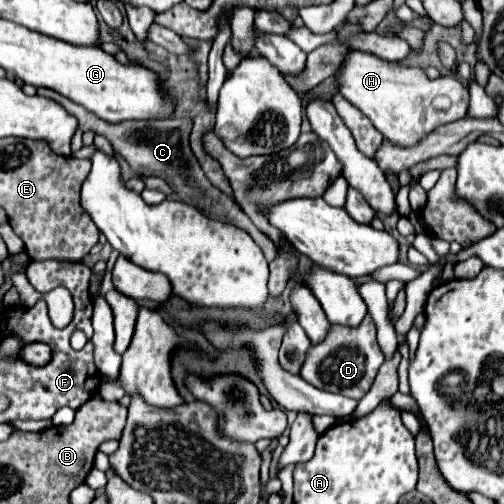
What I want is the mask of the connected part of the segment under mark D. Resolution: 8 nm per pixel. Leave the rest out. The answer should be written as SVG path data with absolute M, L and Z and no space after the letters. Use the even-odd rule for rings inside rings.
M367 316L367 320L363 320L359 328L343 328L333 324L327 340L319 346L311 346L311 356L307 356L307 364L303 364L301 378L319 390L361 400L369 392L383 362L385 358L375 338L375 324L371 316Z

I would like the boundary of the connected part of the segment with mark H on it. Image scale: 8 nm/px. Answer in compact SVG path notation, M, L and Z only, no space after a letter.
M365 52L347 54L339 84L341 94L397 146L415 146L437 126L455 122L467 112L469 90L457 78L439 76L437 80L429 80L421 68L407 68Z

